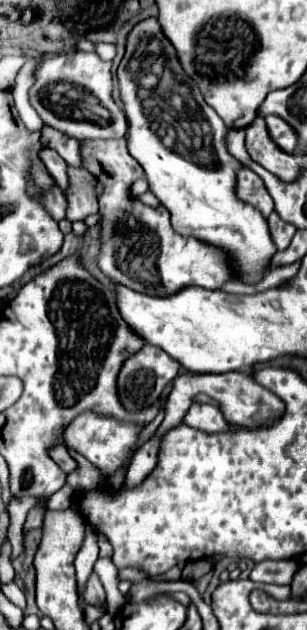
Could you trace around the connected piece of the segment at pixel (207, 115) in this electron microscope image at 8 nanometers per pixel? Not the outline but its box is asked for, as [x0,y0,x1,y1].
[118,17,278,283]

